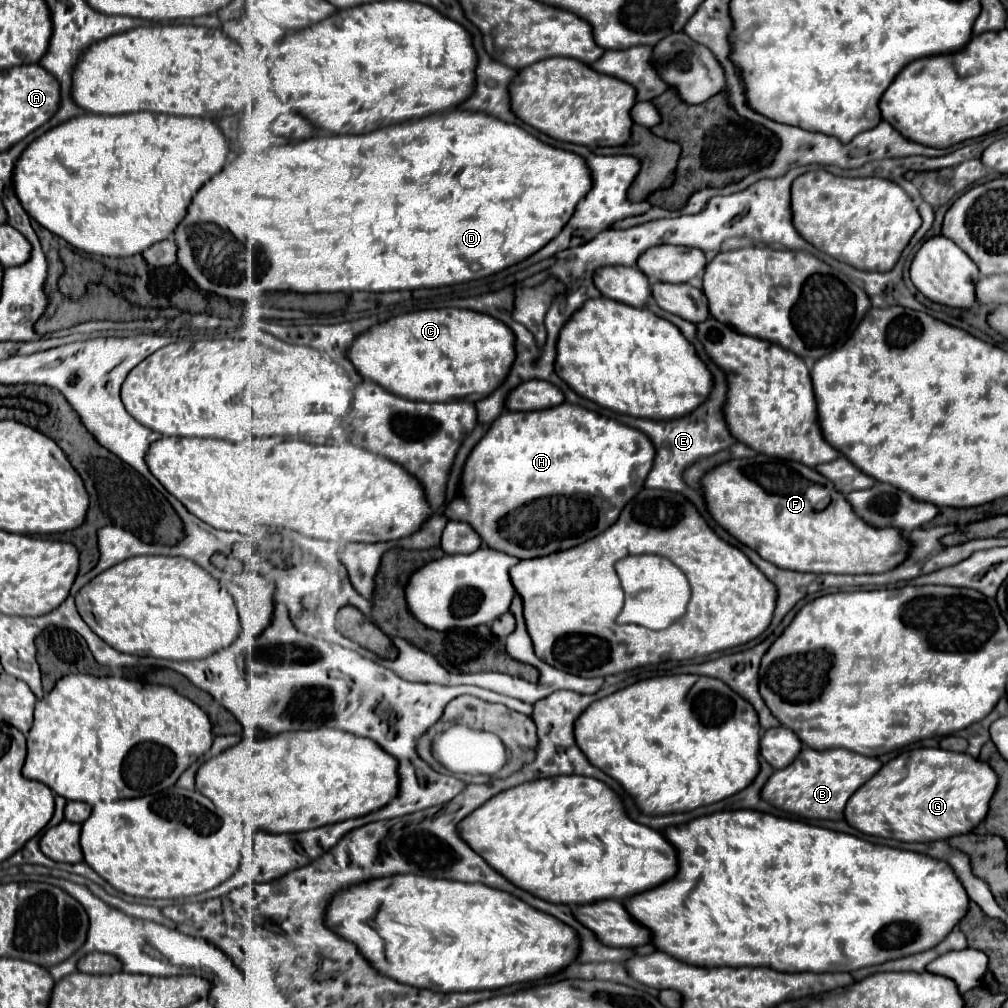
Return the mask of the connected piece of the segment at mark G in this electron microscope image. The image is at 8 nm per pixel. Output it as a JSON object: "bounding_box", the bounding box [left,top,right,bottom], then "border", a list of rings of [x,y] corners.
{"bounding_box":[845,748,997,842],"border":[[[913,748],[903,750],[883,764],[883,768],[871,780],[867,780],[867,784],[863,784],[855,796],[851,796],[845,814],[849,826],[869,836],[893,838],[901,842],[949,840],[951,836],[971,832],[983,820],[995,788],[997,776],[993,768],[969,754],[957,754],[941,748]]]}

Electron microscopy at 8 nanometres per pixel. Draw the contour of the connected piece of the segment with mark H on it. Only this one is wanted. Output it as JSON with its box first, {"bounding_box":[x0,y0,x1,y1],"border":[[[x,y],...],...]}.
{"bounding_box":[445,402,655,558],"border":[[[563,402],[563,404],[559,404],[555,408],[547,408],[543,412],[509,412],[509,410],[505,410],[503,416],[499,416],[499,420],[495,420],[495,424],[491,424],[491,428],[487,430],[483,440],[479,440],[475,444],[475,448],[471,450],[471,454],[463,466],[463,474],[461,474],[461,496],[455,498],[453,502],[449,502],[445,514],[449,520],[459,520],[459,522],[471,524],[471,528],[475,528],[475,532],[481,536],[481,540],[489,548],[507,552],[509,556],[515,556],[515,558],[547,556],[547,554],[561,552],[561,550],[573,548],[577,544],[583,544],[585,540],[591,540],[591,538],[599,536],[603,530],[607,530],[619,518],[623,506],[643,488],[643,480],[647,478],[647,472],[651,470],[653,458],[655,458],[655,448],[653,448],[651,440],[647,436],[643,436],[643,432],[629,428],[625,424],[619,424],[617,420],[605,418],[583,406]]]}

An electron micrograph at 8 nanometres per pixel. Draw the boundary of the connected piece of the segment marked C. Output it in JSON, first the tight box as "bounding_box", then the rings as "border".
{"bounding_box":[347,308,515,402],"border":[[[431,308],[399,314],[367,328],[353,340],[353,346],[347,350],[347,358],[365,380],[373,380],[397,396],[423,402],[477,402],[487,398],[507,378],[507,370],[515,360],[513,342],[513,332],[489,314],[463,308]]]}

